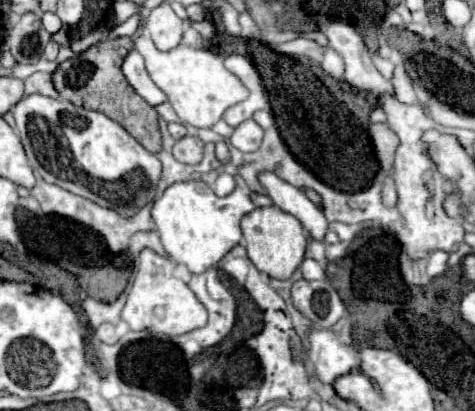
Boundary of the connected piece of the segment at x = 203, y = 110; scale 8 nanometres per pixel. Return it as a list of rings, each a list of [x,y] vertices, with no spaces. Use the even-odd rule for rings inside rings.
[[[146,35],[136,39],[136,49],[144,55],[146,69],[152,81],[168,95],[168,101],[172,103],[182,123],[194,127],[212,127],[222,119],[228,107],[236,105],[248,95],[238,77],[234,77],[224,67],[224,57],[218,53],[206,49],[194,49],[188,45],[178,45],[176,49],[162,53],[152,45],[152,41]]]

